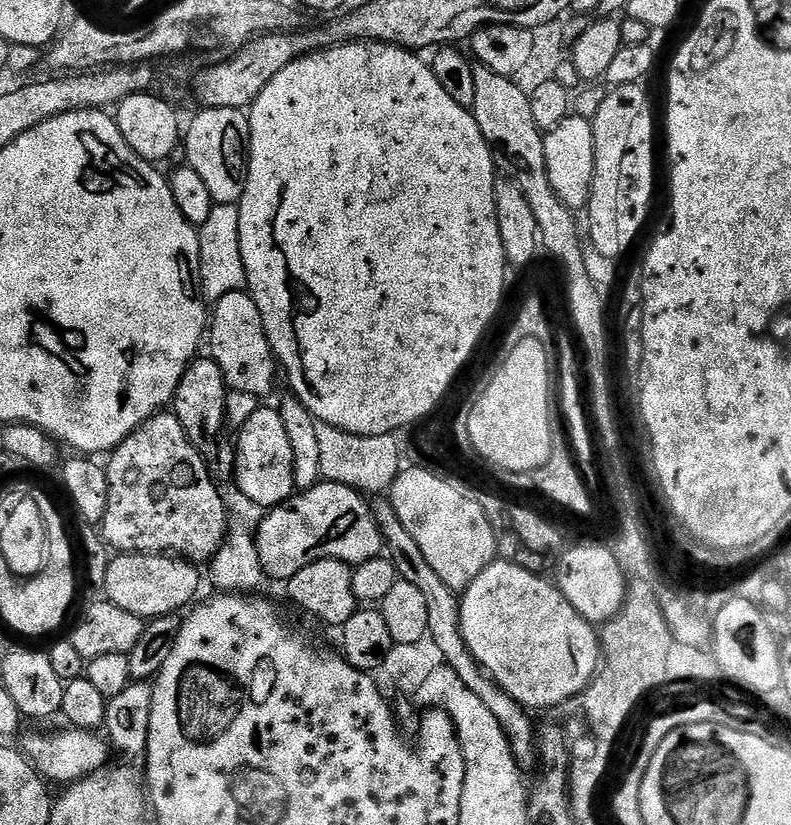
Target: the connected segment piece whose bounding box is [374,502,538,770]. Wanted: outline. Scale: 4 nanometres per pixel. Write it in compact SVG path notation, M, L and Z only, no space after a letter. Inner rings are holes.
M384 502L380 506L378 504L374 511L380 532L384 536L387 555L395 566L397 575L401 579L412 582L425 597L426 611L429 613L428 636L434 639L441 649L445 665L454 670L458 674L458 678L462 678L462 682L466 682L466 686L470 686L470 690L474 690L474 694L478 694L478 698L482 698L482 702L486 702L486 707L492 711L494 718L498 718L498 726L502 726L502 734L506 734L506 738L510 742L510 750L514 754L516 765L521 770L535 769L538 764L537 729L532 728L532 720L528 717L531 715L526 711L524 705L518 703L514 698L510 698L510 694L503 692L496 685L495 680L484 673L480 664L470 654L469 647L466 646L465 640L461 636L459 597L431 569L414 538L410 537L406 528L402 526L391 503Z

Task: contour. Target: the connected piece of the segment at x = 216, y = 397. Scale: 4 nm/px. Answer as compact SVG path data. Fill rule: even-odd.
M197 358L189 364L186 374L178 382L176 396L170 405L171 411L175 412L178 422L182 422L182 430L190 438L190 442L195 446L200 455L204 457L209 474L212 475L212 483L217 486L231 485L236 479L236 446L231 439L220 440L220 435L226 432L226 394L228 393L228 383L224 381L222 370L217 366L216 361L211 358Z

